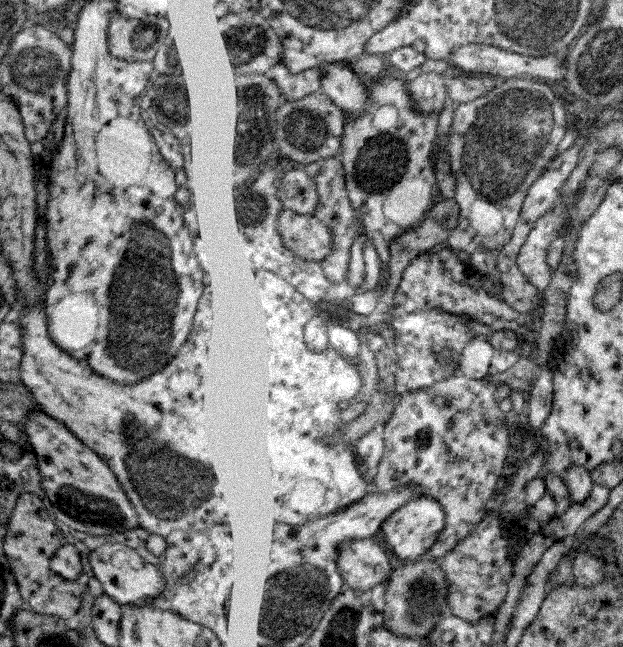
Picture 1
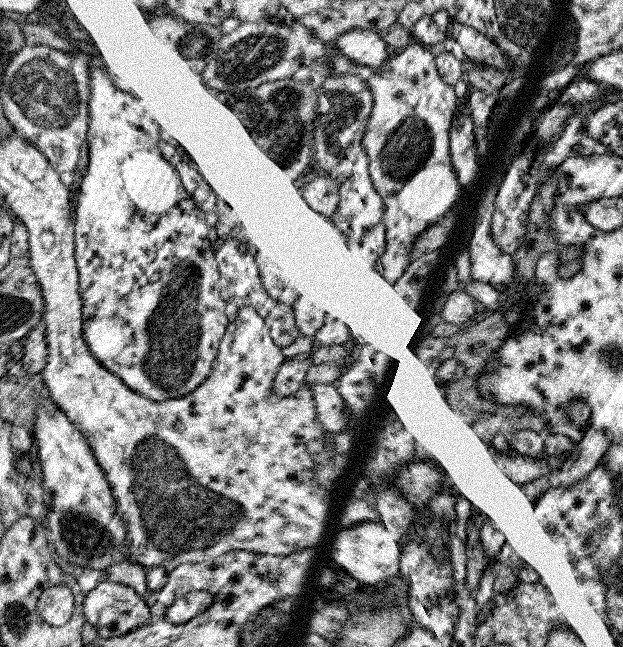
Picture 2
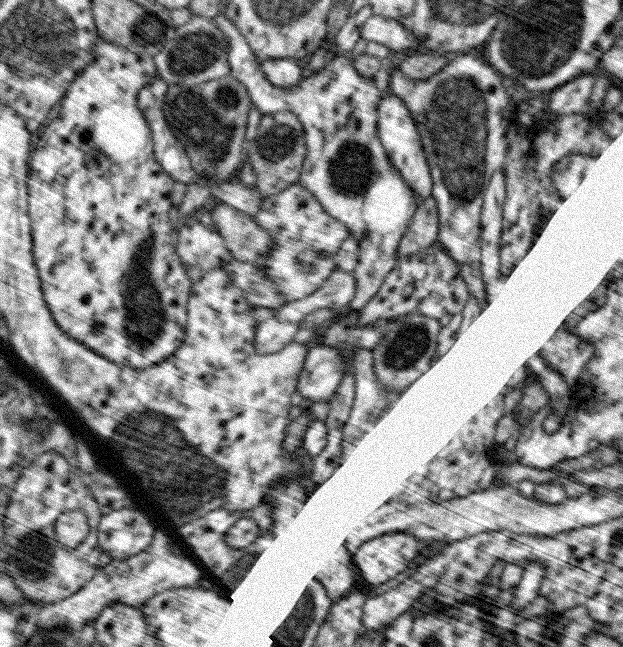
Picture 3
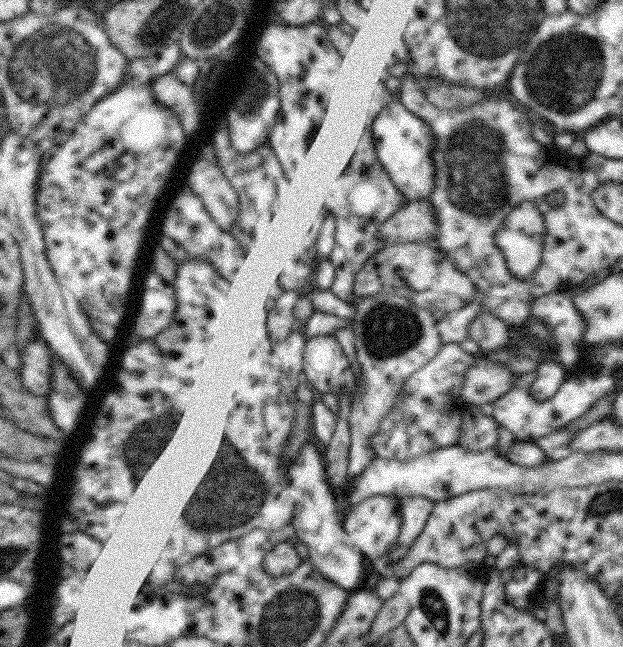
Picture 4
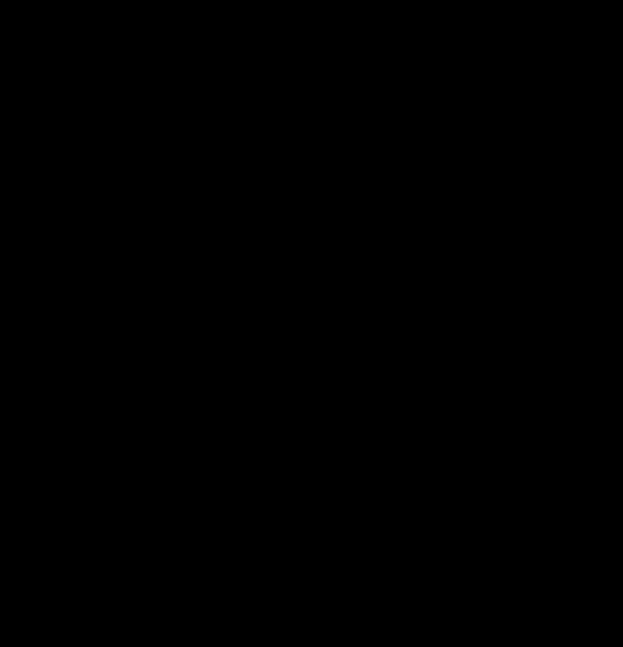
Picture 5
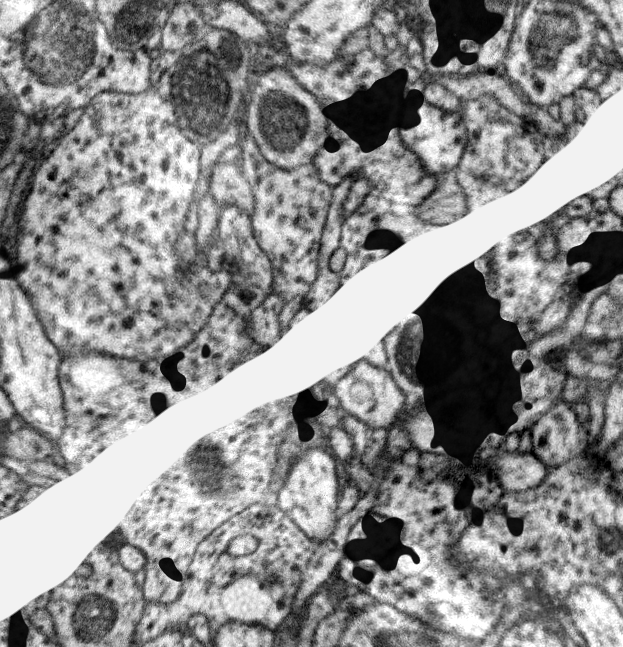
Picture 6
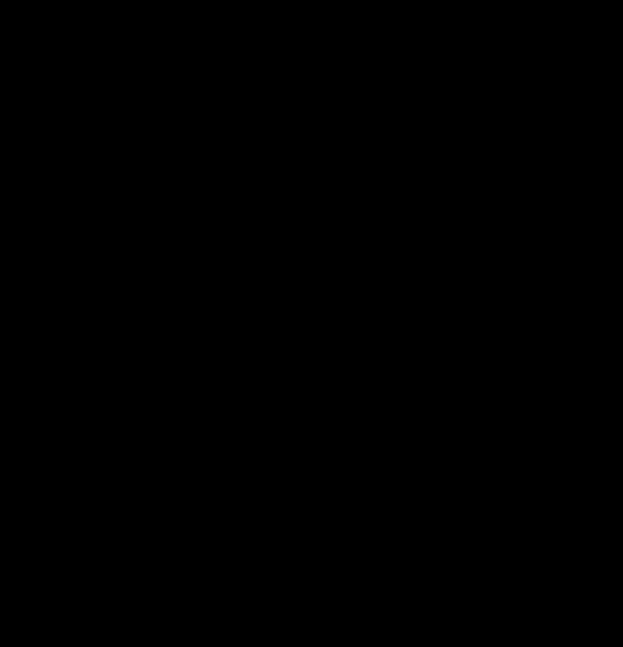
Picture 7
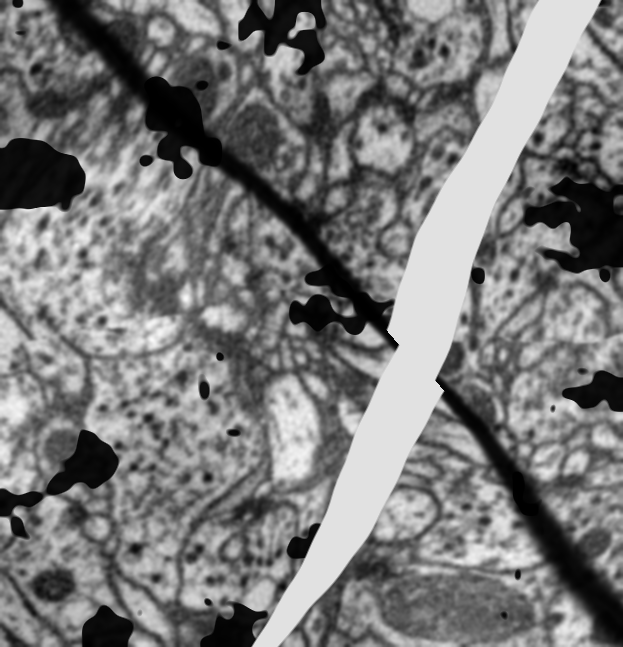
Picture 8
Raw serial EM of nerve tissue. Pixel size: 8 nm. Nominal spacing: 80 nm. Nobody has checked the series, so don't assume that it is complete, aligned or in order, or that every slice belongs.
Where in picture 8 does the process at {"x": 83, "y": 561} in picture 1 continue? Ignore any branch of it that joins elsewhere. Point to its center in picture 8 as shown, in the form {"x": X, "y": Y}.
{"x": 59, "y": 572}

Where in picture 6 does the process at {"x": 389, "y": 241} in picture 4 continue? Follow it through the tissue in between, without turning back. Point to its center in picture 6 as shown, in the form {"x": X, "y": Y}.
{"x": 443, "y": 208}

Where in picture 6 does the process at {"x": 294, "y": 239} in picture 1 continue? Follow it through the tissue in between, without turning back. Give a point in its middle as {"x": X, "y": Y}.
{"x": 228, "y": 185}

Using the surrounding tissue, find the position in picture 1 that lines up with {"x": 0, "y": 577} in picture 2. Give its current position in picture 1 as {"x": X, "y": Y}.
{"x": 11, "y": 538}

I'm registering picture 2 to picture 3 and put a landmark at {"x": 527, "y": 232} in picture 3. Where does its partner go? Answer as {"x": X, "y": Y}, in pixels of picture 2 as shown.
{"x": 531, "y": 215}

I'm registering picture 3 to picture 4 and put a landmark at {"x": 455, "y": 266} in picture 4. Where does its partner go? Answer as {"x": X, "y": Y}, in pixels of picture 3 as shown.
{"x": 457, "y": 266}

